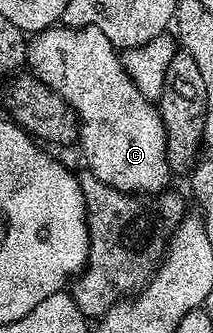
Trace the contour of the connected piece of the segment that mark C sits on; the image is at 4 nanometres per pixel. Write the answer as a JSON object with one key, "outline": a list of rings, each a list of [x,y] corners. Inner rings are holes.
{"outline":[[[67,26],[46,28],[33,36],[27,67],[76,111],[78,148],[84,151],[87,171],[123,192],[165,191],[172,171],[165,158],[165,126],[159,109],[138,90],[110,38],[97,28]]]}

